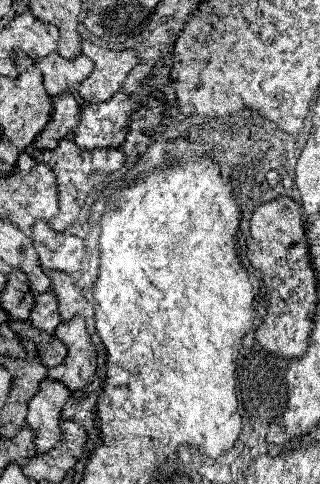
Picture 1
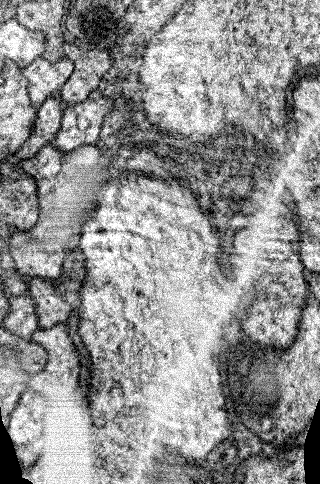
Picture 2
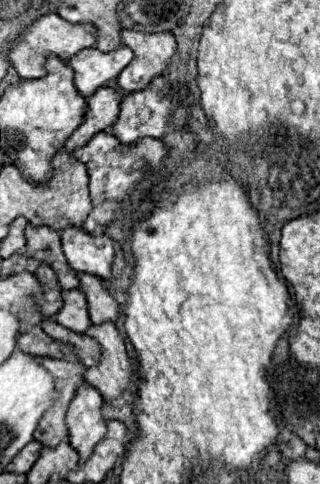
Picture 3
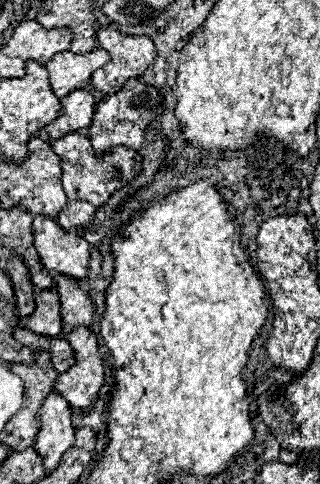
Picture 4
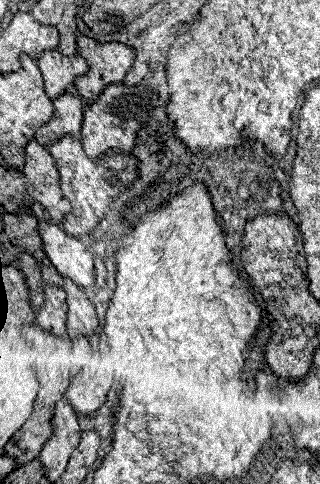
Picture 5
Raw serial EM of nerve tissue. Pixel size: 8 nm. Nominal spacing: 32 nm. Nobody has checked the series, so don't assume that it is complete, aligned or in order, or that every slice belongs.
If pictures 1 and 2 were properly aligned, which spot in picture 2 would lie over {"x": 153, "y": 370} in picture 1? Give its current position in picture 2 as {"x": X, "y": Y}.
{"x": 133, "y": 378}

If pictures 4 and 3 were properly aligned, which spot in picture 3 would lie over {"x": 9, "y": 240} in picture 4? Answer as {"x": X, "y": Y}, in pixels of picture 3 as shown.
{"x": 39, "y": 251}

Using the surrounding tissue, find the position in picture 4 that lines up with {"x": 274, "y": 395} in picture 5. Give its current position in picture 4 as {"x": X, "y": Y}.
{"x": 277, "y": 393}

